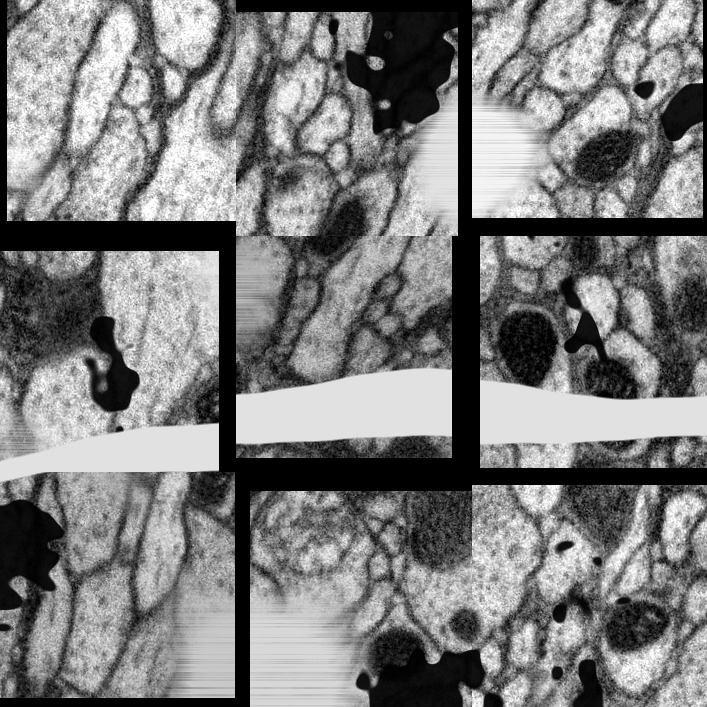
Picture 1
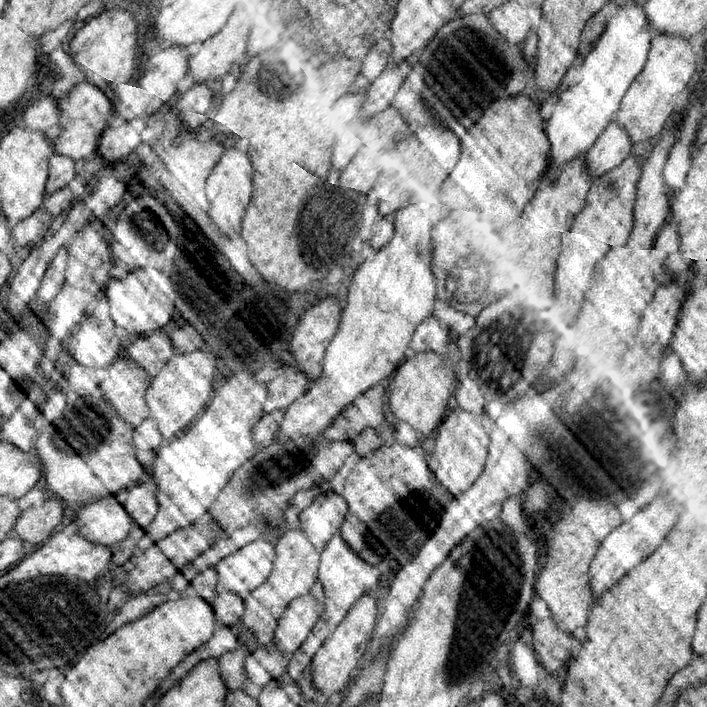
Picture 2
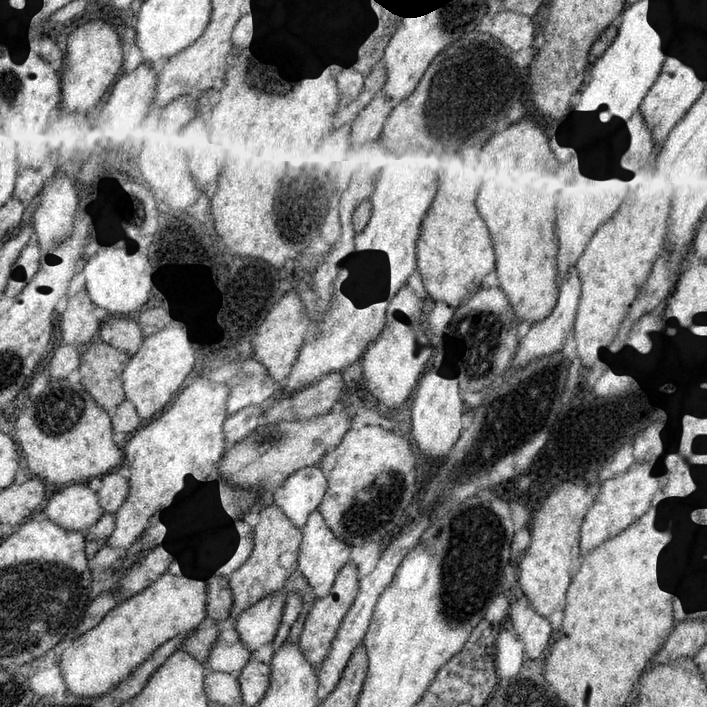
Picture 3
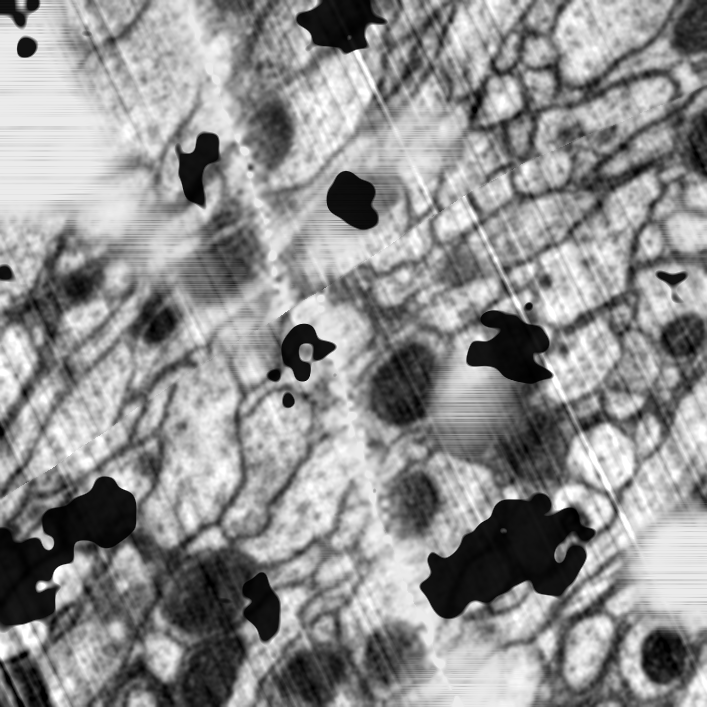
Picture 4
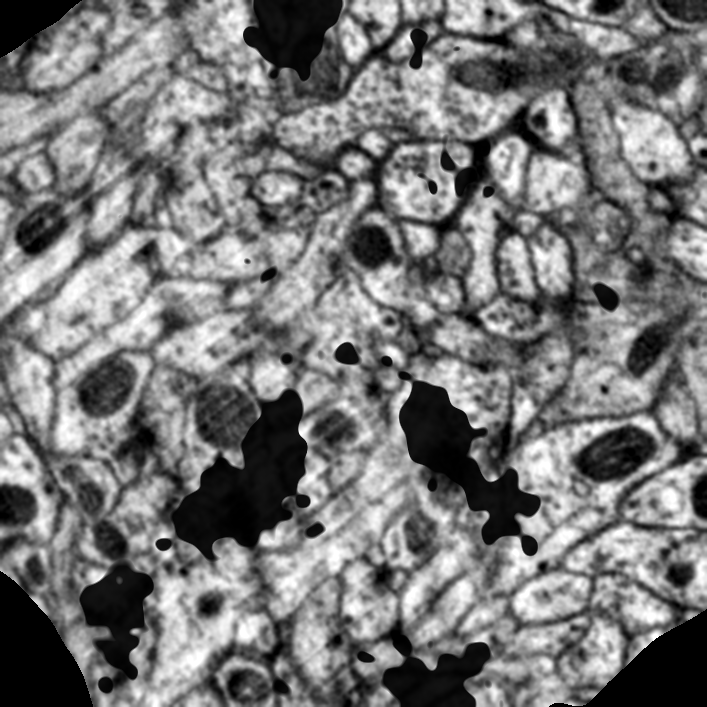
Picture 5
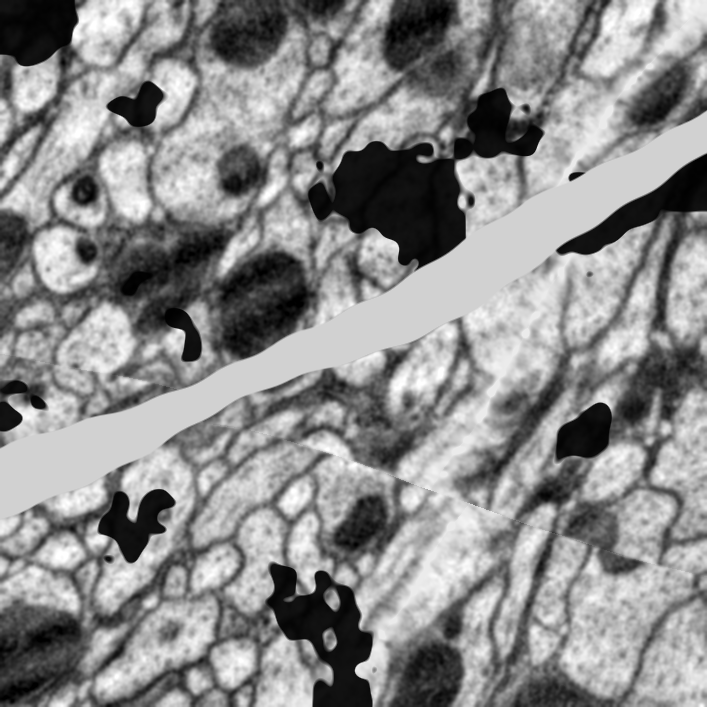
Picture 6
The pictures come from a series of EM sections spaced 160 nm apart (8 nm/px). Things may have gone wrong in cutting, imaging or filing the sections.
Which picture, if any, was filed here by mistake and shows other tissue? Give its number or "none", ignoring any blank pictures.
5

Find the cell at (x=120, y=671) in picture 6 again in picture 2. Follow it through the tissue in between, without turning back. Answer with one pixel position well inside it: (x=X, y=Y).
(x=116, y=678)

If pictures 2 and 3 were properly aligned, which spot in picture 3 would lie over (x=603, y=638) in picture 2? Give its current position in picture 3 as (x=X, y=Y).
(x=588, y=624)

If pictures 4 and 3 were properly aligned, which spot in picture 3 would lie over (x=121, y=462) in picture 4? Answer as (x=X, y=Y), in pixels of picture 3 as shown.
(x=595, y=204)

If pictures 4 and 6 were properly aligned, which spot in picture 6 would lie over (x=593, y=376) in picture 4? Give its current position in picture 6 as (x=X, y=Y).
(x=90, y=337)

